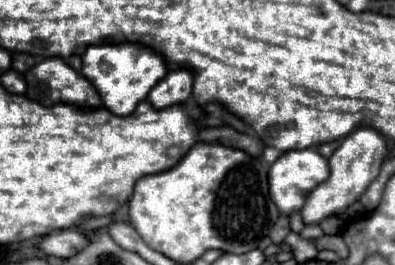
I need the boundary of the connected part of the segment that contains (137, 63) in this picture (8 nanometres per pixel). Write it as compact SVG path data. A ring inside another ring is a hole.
M121 42L121 44L101 44L89 46L83 54L81 74L99 90L103 106L113 114L131 114L135 106L147 98L151 86L167 74L165 60L153 48L137 42Z

